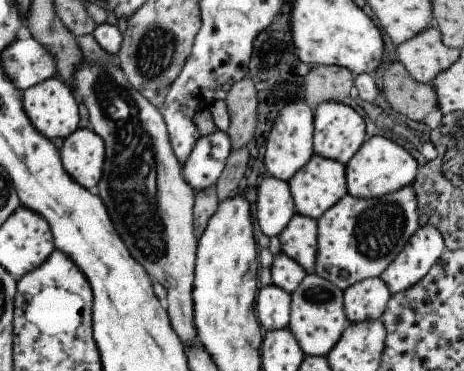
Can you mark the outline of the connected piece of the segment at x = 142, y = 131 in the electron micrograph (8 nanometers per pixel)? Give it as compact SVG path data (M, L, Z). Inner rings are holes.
M84 58L80 60L80 67L74 73L69 83L72 91L81 95L81 104L87 109L89 125L104 143L105 157L101 179L97 182L98 196L100 197L107 215L123 245L127 245L129 255L139 261L145 273L160 283L166 291L165 310L171 327L177 337L187 347L197 343L193 325L191 286L194 274L197 238L192 226L192 205L194 191L183 181L181 165L173 155L168 139L166 127L156 107L153 107L138 91L130 86L124 77L121 67L109 64L87 64Z

